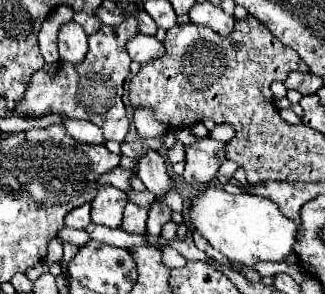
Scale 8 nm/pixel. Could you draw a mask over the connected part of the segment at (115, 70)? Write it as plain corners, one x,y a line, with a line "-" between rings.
128,18
120,26
102,26
96,34
88,36
90,50
82,64
46,64
30,82
26,98
18,104
18,114
46,116
52,112
64,114
66,118
90,120
102,128
106,140
124,142
130,120
126,118
126,108
122,102
124,80
130,74
130,56
126,52
126,42
138,34
136,20

